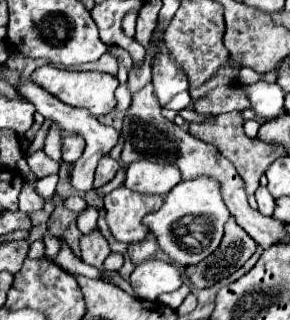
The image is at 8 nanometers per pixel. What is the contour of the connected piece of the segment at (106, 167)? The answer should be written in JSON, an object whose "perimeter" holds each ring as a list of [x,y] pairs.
{"perimeter":[[[103,156],[103,158],[99,160],[97,170],[95,170],[95,188],[101,188],[101,186],[105,186],[107,182],[111,182],[111,180],[115,178],[117,170],[119,170],[119,162],[113,160],[111,156]]]}

